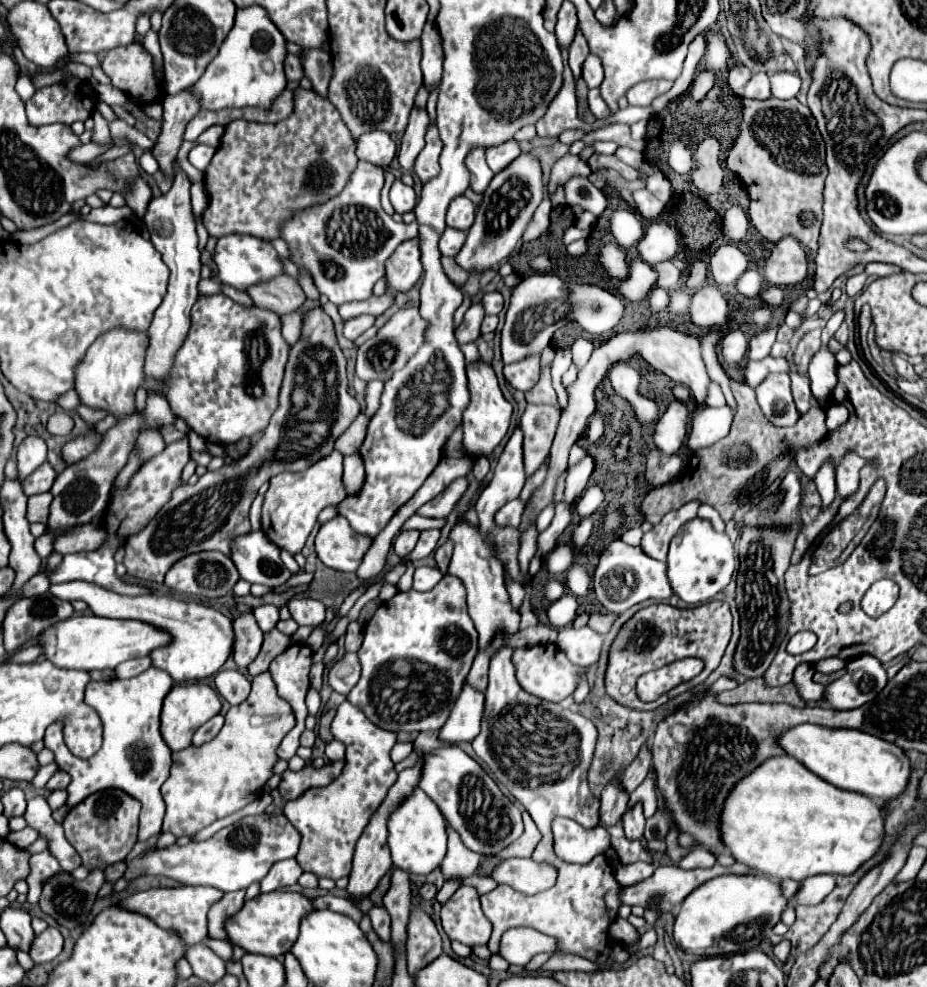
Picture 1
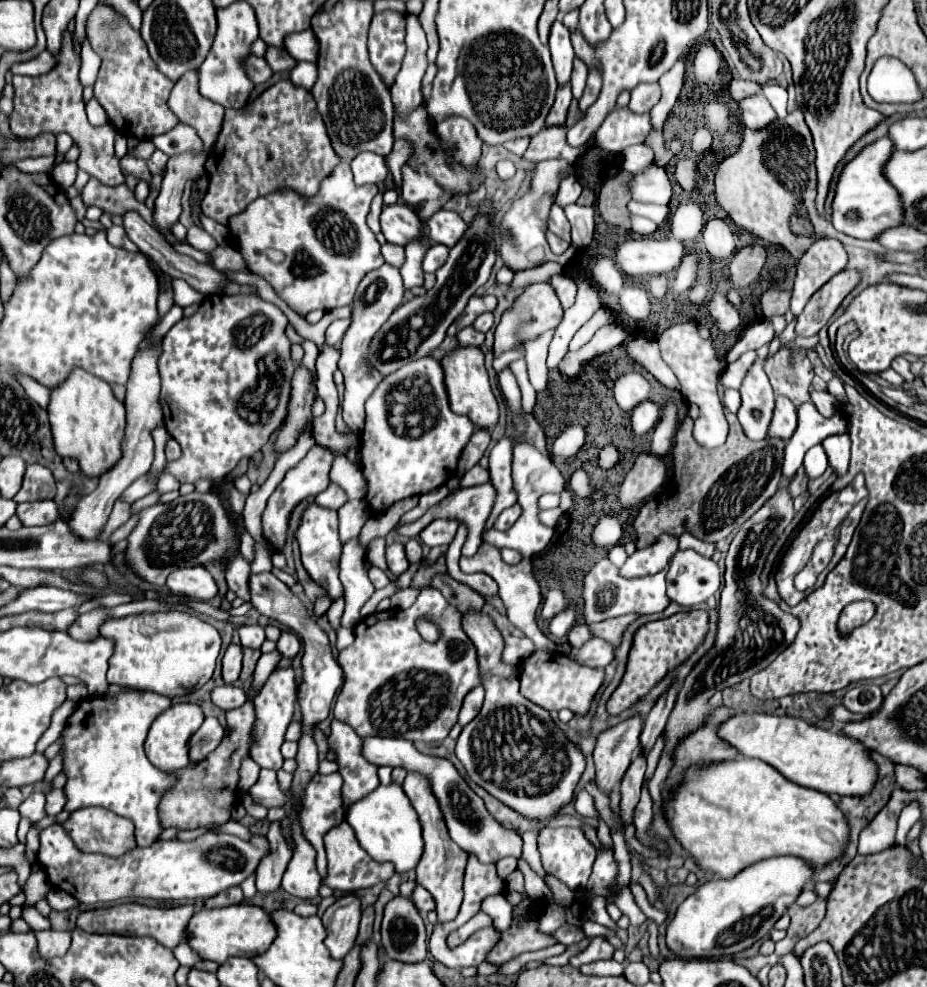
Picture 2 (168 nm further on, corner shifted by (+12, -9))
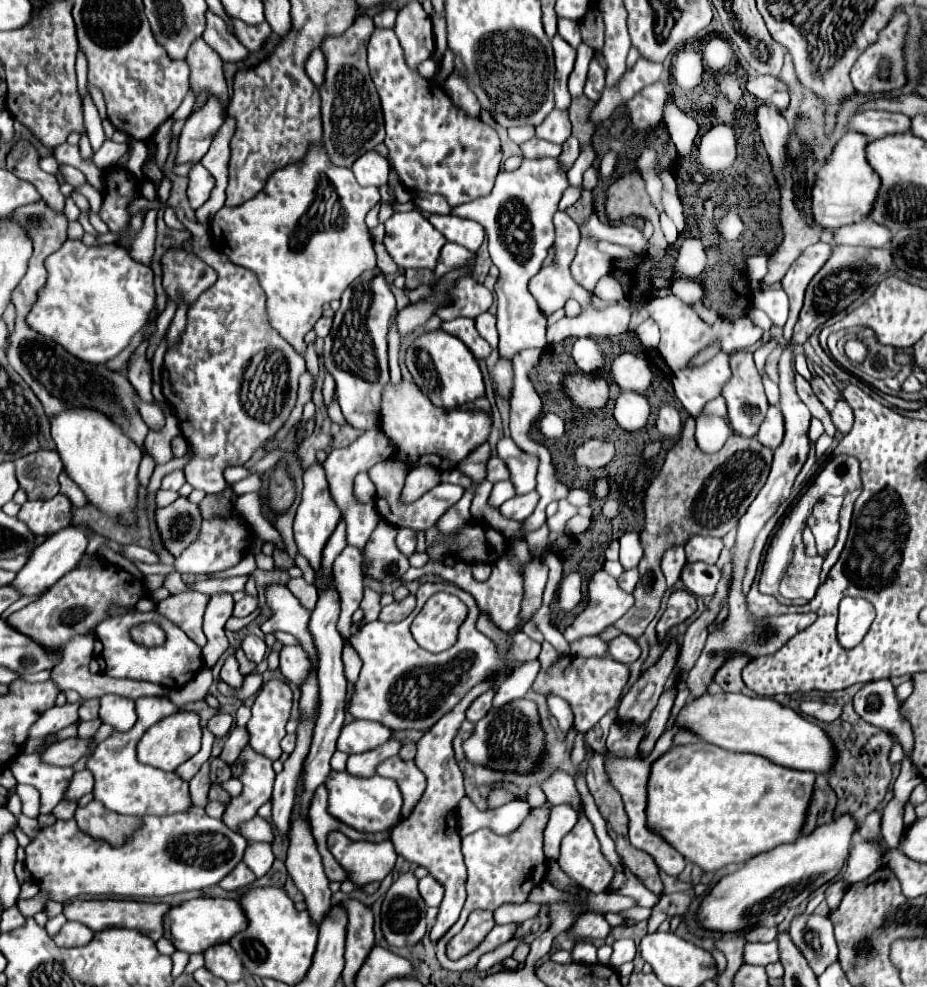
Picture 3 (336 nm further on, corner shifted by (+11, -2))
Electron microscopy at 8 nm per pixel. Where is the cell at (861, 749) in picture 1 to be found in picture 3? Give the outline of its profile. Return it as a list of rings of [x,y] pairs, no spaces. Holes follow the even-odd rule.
[[[718,693],[690,699],[676,719],[678,727],[686,727],[700,735],[706,743],[728,751],[754,753],[788,769],[826,773],[832,769],[832,741],[812,721],[780,705],[770,697],[748,697],[740,693]]]

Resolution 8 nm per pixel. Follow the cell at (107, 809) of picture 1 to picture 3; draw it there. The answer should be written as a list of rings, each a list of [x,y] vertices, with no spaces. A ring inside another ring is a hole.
[[[90,801],[86,807],[76,809],[74,819],[82,833],[108,841],[112,845],[122,845],[124,839],[128,839],[132,831],[136,831],[136,825],[138,829],[142,825],[140,817],[112,813],[104,805],[100,805],[100,801]]]

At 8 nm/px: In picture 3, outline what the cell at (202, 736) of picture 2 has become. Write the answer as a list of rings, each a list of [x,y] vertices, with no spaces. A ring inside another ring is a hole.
[[[216,713],[216,715],[212,715],[212,717],[208,719],[206,727],[208,727],[208,731],[210,731],[214,737],[224,737],[224,735],[230,731],[232,719],[234,719],[234,717],[228,715],[228,713]]]

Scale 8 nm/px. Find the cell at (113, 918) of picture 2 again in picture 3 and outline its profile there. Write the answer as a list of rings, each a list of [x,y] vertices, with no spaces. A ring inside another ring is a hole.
[[[76,899],[68,905],[64,905],[64,915],[68,921],[80,921],[92,931],[104,931],[110,927],[128,927],[128,929],[140,929],[150,939],[158,941],[164,935],[164,915],[172,909],[168,903],[138,903],[138,901],[82,901]]]

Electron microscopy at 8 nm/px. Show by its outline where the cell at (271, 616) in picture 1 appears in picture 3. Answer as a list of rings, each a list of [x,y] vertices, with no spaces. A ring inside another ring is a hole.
[[[252,633],[244,635],[242,649],[244,649],[246,657],[250,661],[254,661],[254,663],[260,663],[264,659],[264,655],[266,655],[266,643],[264,643],[264,639],[260,639],[258,635],[252,635]]]

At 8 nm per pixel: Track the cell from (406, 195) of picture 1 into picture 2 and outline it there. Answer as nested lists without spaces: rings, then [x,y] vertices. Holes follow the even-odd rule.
[[[393,204],[383,208],[381,232],[387,242],[407,246],[409,242],[425,236],[425,226],[413,208],[407,204]]]

